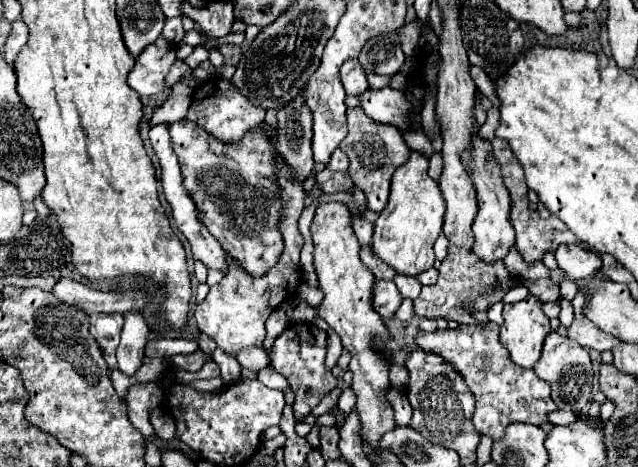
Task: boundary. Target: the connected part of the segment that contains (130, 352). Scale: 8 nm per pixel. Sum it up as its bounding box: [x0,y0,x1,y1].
[118,309,150,375]

